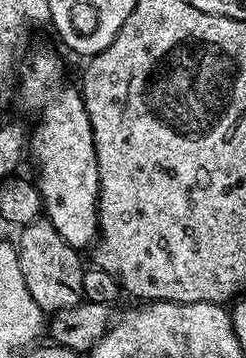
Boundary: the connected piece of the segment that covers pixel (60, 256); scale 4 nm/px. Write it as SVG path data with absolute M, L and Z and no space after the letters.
M47 219L30 222L20 230L21 241L17 245L19 267L25 276L25 286L40 307L42 314L54 315L61 309L73 308L83 301L83 275L85 269L81 265L82 254L73 249L55 231L55 227Z

